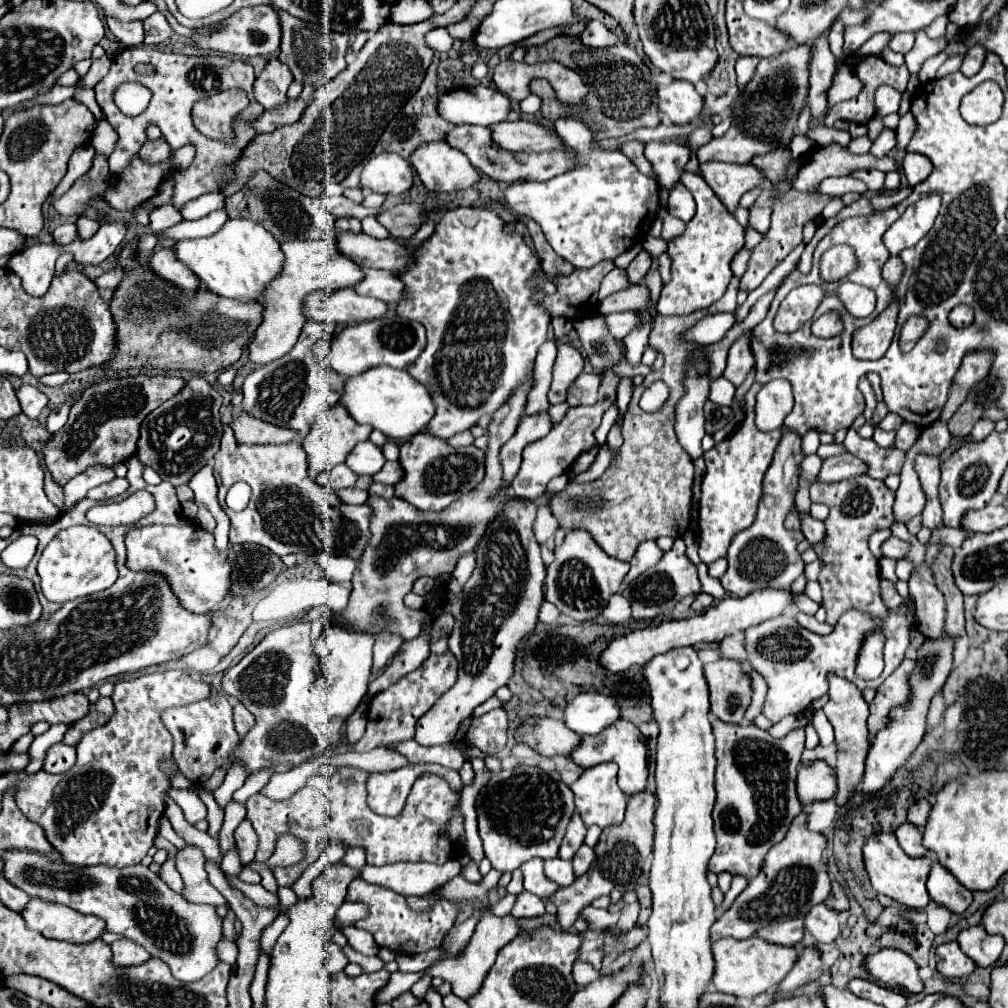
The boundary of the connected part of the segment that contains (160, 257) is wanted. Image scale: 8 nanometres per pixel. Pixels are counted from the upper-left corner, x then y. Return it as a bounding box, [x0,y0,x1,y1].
[150,248,200,290]

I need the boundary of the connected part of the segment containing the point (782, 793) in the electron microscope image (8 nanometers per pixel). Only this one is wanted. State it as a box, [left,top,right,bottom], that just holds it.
[708,720,804,880]

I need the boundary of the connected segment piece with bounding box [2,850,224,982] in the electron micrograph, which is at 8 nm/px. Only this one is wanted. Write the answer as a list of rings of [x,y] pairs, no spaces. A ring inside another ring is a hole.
[[[22,850],[4,852],[2,858],[2,874],[28,896],[40,896],[56,904],[66,904],[82,914],[100,916],[106,922],[106,930],[142,944],[152,956],[164,960],[174,978],[182,982],[200,980],[220,962],[216,946],[222,938],[224,918],[216,914],[214,906],[186,902],[148,866],[136,864],[122,870],[108,866],[80,868],[56,862],[38,852]]]

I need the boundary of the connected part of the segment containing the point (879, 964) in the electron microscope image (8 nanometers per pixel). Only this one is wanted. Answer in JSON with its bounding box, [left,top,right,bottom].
[864,948,924,992]

